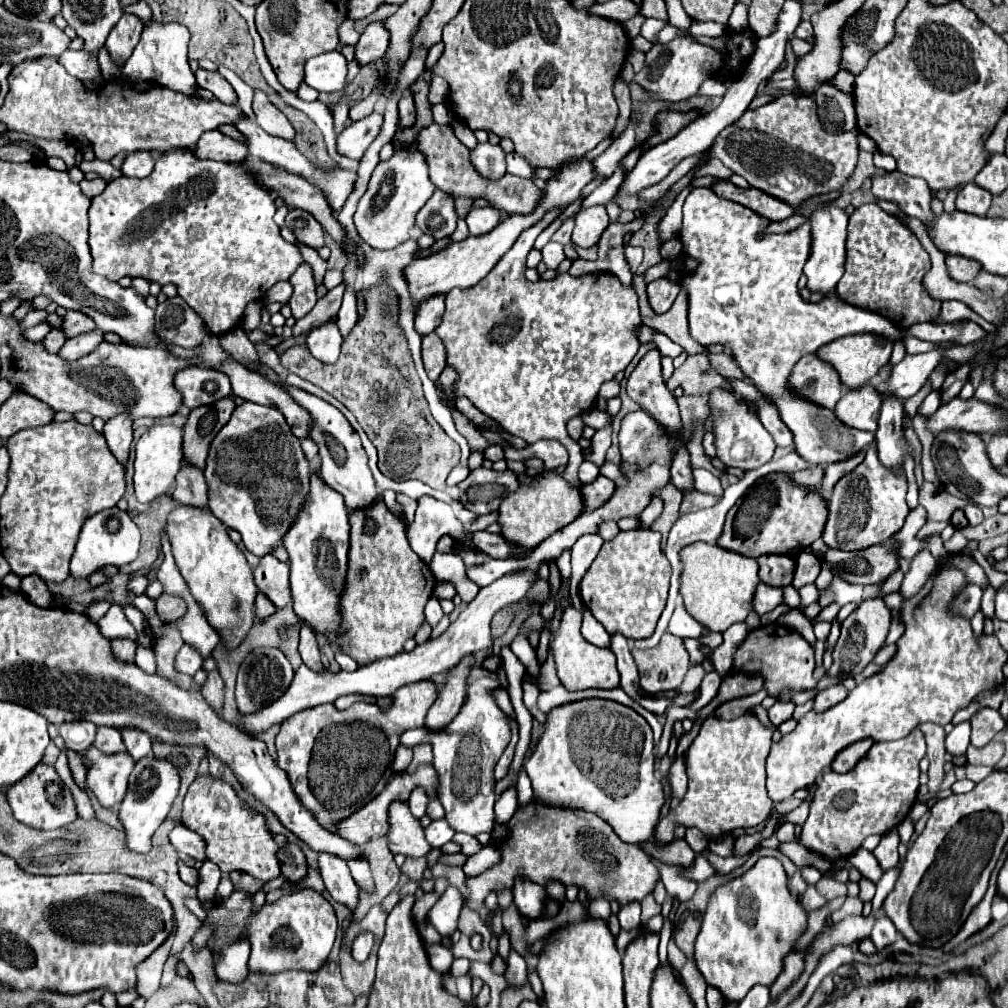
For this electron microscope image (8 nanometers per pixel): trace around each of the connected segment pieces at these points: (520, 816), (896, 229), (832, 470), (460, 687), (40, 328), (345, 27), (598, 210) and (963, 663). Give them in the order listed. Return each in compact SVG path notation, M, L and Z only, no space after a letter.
M531 801L529 805L517 807L515 815L507 821L507 837L497 843L497 849L501 853L501 861L493 865L491 869L483 871L477 877L466 877L466 886L469 887L469 907L477 909L481 901L489 893L499 893L503 889L513 889L513 883L517 877L533 881L541 887L545 887L549 881L559 881L565 887L575 885L587 893L589 899L605 897L607 901L617 901L619 905L627 905L633 901L643 901L649 893L653 893L655 883L659 881L659 869L653 865L651 857L645 853L641 845L629 845L619 839L617 833L613 833L613 827L605 823L601 817L589 813L589 811L571 811L563 807L549 807L539 801Z
M867 203L849 217L847 263L845 275L837 283L837 295L845 303L879 313L897 325L897 329L907 331L915 323L935 321L941 313L941 301L923 289L923 277L929 269L931 259L919 239L877 203Z
M857 453L855 457L851 457L851 459L847 459L847 461L831 463L831 465L825 467L825 475L823 475L823 481L821 481L821 485L819 485L819 493L821 493L821 497L825 499L827 505L829 505L829 495L831 495L831 491L833 491L835 483L841 479L841 475L847 475L849 471L853 471L853 467L857 467L861 461L863 461L863 455Z
M467 655L465 659L461 659L461 663L457 663L457 669L447 671L447 679L439 689L439 697L427 713L425 727L429 727L431 731L443 729L459 713L465 701L465 681L473 667L475 659L473 655Z
M39 323L39 325L35 325L35 327L25 329L25 337L27 337L27 339L33 339L33 341L43 341L45 335L52 329L53 327L49 327L47 323Z
M346 19L338 29L340 42L345 45L355 45L358 41L354 21Z
M597 205L597 207L589 207L585 211L581 211L577 217L575 217L575 229L573 229L573 237L571 241L577 245L577 247L593 247L599 243L603 231L607 229L609 225L609 217L607 217L607 211L603 205Z
M939 565L939 571L915 597L903 599L901 619L905 623L905 633L897 641L897 655L885 669L863 679L845 701L829 711L809 711L799 719L795 731L771 745L767 757L767 791L773 801L785 801L793 797L797 789L813 787L817 777L831 767L837 753L845 747L861 739L903 739L925 721L947 725L975 695L1005 683L1001 669L1007 661L1007 653L997 637L981 635L977 643L971 623L963 617L949 615L951 601L965 585L965 575L959 569Z

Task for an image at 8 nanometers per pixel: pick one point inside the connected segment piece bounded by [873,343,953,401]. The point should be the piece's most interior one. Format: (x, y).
(909, 376)

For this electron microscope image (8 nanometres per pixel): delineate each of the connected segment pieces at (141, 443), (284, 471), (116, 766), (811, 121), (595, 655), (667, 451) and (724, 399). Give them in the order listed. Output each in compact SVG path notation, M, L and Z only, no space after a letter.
M153 425L147 433L137 441L137 457L135 457L135 495L141 503L149 503L155 497L169 491L175 483L175 475L181 469L181 437L183 431L175 425Z
M243 401L211 443L205 469L209 509L225 527L241 533L247 551L257 557L269 555L281 545L285 531L297 519L297 511L301 511L301 503L309 495L309 475L311 465L303 457L301 441L291 433L281 411Z
M95 747L89 749L87 757L93 761L93 767L87 771L87 785L95 793L99 803L103 807L121 803L135 761L129 757L129 753L103 755Z
M785 93L769 105L745 111L737 123L717 135L709 149L709 157L721 159L725 167L741 175L751 187L783 199L795 209L815 195L841 189L853 175L857 155L857 131L833 135L823 131L815 101L795 93Z
M575 607L565 609L562 613L561 623L553 641L553 655L557 663L557 673L561 679L561 685L567 691L579 691L579 689L615 689L619 687L619 671L615 665L615 655L611 649L601 649L591 643L587 643L581 635L581 611Z
M635 411L625 415L623 423L621 423L621 431L619 431L619 449L621 449L621 473L627 477L627 485L623 487L615 487L613 495L609 501L605 501L599 509L595 511L587 511L581 517L577 517L573 523L569 523L567 527L563 527L561 531L553 533L549 539L545 539L535 551L531 551L527 557L521 559L489 559L483 565L475 565L475 567L467 567L467 579L471 579L473 583L477 583L479 587L491 585L493 581L497 581L499 577L513 573L513 571L539 571L541 563L551 563L555 559L559 559L559 555L567 549L571 549L575 545L575 541L581 535L587 533L597 533L599 525L605 521L619 521L623 517L639 517L641 511L655 499L661 495L661 489L671 481L671 461L675 457L675 441L687 443L691 439L691 433L685 431L681 427L681 431L677 435L671 435L667 431L663 431L661 423L655 423L655 419L647 413L647 411Z
M725 389L711 391L709 419L713 421L717 459L721 459L727 467L739 467L739 469L751 471L765 465L773 457L773 451L775 451L773 437L761 425L755 413L751 413L743 403L737 403L737 397L731 391L725 391Z

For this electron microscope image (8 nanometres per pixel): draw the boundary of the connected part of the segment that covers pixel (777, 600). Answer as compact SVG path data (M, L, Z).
M761 583L757 587L757 593L755 593L755 599L753 599L753 609L755 613L761 617L769 611L773 611L777 605L783 603L783 589L777 589L777 587L767 587L765 583Z

